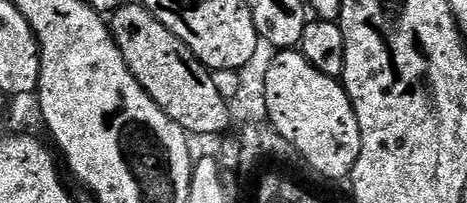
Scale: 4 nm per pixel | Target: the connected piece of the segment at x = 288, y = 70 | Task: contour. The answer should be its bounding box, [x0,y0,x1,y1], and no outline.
[264,51,360,181]

